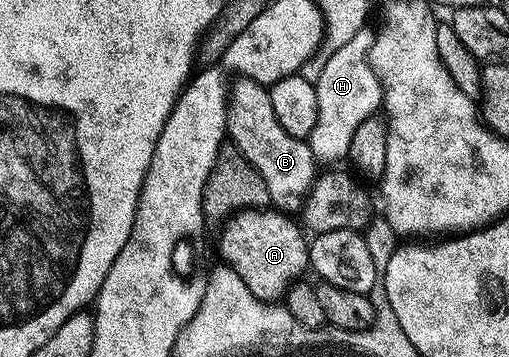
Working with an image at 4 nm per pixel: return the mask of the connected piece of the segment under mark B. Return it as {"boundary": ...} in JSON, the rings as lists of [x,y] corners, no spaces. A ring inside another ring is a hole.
{"boundary":[[[245,79],[229,92],[226,113],[226,132],[234,140],[237,152],[250,164],[268,187],[270,205],[285,215],[298,215],[306,206],[306,198],[314,186],[316,162],[309,144],[303,138],[288,135],[272,111],[269,88],[258,81]],[[296,213],[296,214],[292,214]]]}

